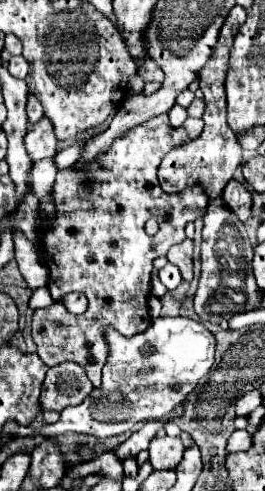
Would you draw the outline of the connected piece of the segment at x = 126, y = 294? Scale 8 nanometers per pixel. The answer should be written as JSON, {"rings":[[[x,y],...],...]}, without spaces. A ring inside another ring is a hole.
{"rings":[[[158,115],[114,139],[114,145],[104,155],[86,161],[82,167],[84,175],[74,175],[68,169],[57,172],[52,195],[56,219],[40,227],[44,231],[40,237],[42,259],[50,271],[48,291],[54,303],[46,309],[34,311],[32,317],[32,339],[38,347],[36,353],[46,365],[74,361],[86,369],[88,379],[96,387],[106,363],[102,327],[110,325],[122,335],[136,335],[150,327],[152,317],[148,315],[146,301],[154,269],[152,261],[158,255],[166,255],[172,245],[182,243],[182,239],[186,239],[186,223],[204,217],[208,207],[206,195],[202,195],[200,187],[184,191],[198,193],[196,209],[188,207],[192,199],[186,201],[184,193],[164,193],[162,187],[158,187],[156,169],[170,147],[196,139],[202,133],[202,125],[202,119],[186,119],[180,127],[172,127],[166,115]],[[86,183],[96,183],[96,189],[92,187],[90,191],[84,191]],[[150,217],[156,217],[160,225],[160,231],[154,237],[144,233],[144,223]],[[70,291],[86,295],[86,313],[72,315],[66,311],[62,297]]]}

